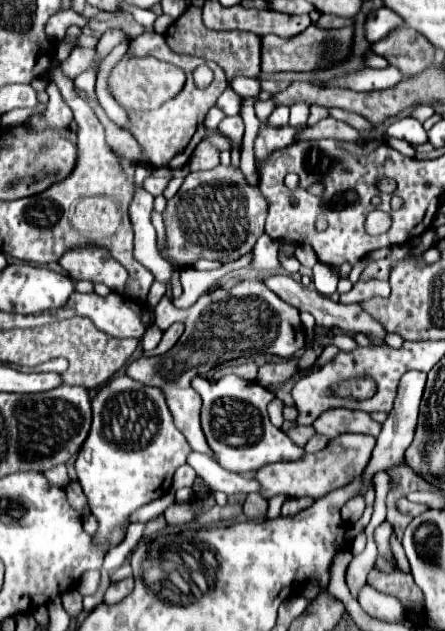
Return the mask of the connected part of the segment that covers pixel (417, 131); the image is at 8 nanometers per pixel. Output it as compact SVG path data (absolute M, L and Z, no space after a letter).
M403 117L403 119L393 121L393 125L387 129L387 135L395 137L395 139L405 139L411 145L427 143L427 131L413 117Z

